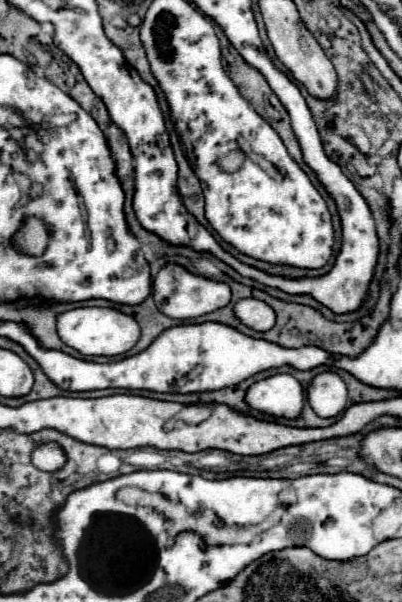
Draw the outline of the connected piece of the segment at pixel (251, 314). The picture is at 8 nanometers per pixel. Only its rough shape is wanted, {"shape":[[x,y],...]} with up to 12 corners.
{"shape":[[263,300],[235,304],[235,316],[249,328],[263,324]]}

